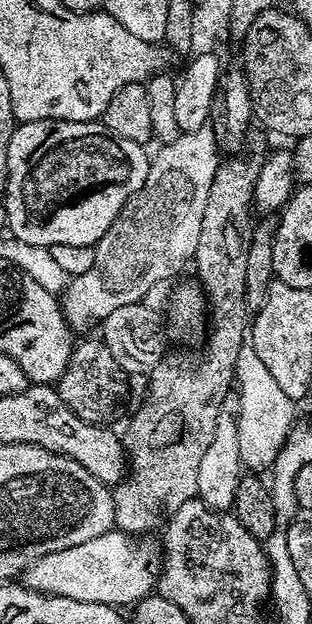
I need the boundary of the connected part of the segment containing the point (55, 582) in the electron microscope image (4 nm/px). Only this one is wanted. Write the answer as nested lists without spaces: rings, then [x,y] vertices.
[[[113,527],[101,537],[93,541],[78,543],[78,547],[66,547],[66,551],[54,551],[50,555],[42,555],[30,568],[24,570],[22,581],[27,588],[36,593],[47,593],[49,597],[65,597],[78,599],[82,603],[98,603],[113,607],[135,606],[137,601],[143,600],[157,588],[158,574],[162,568],[162,553],[152,539],[133,540],[129,534]]]

